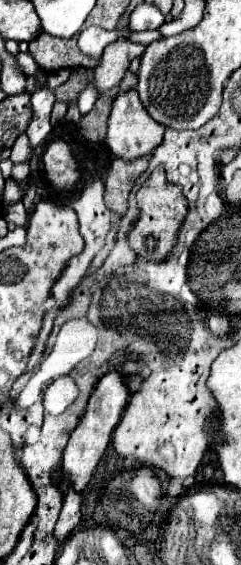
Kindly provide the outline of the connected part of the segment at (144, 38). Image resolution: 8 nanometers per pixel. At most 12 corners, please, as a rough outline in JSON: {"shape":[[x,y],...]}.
{"shape":[[159,30],[133,32],[129,40],[151,44],[163,38]]}

